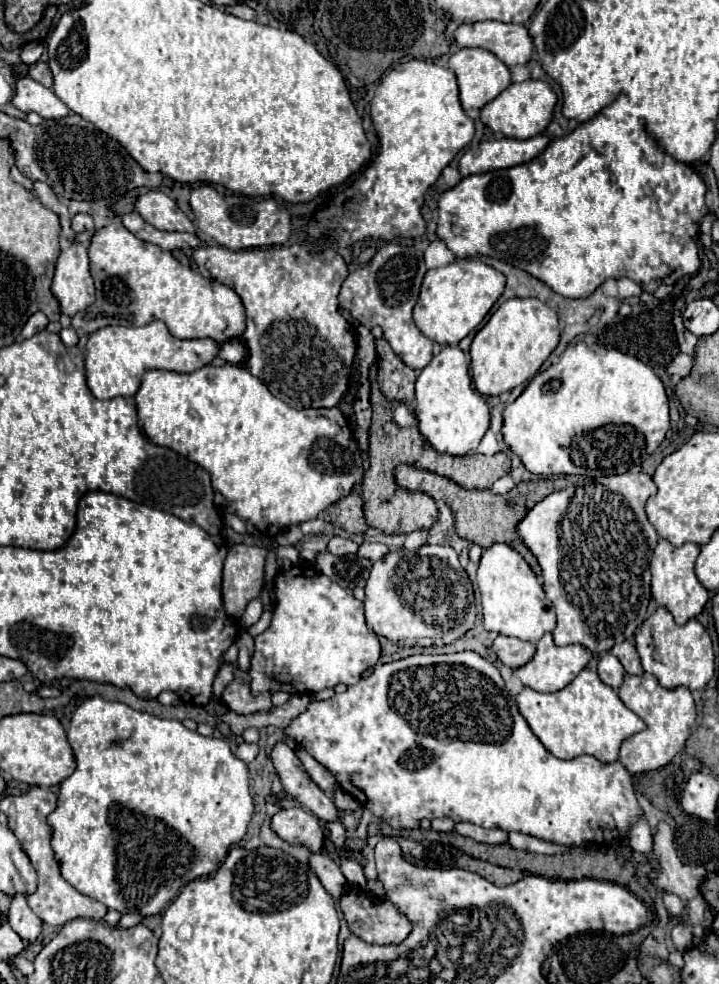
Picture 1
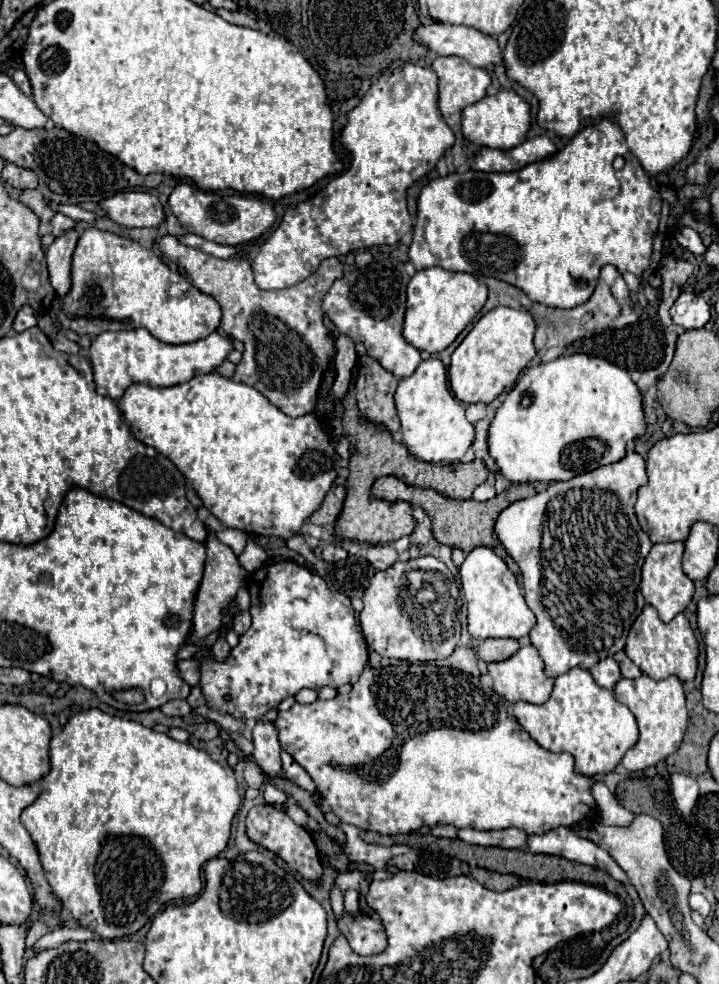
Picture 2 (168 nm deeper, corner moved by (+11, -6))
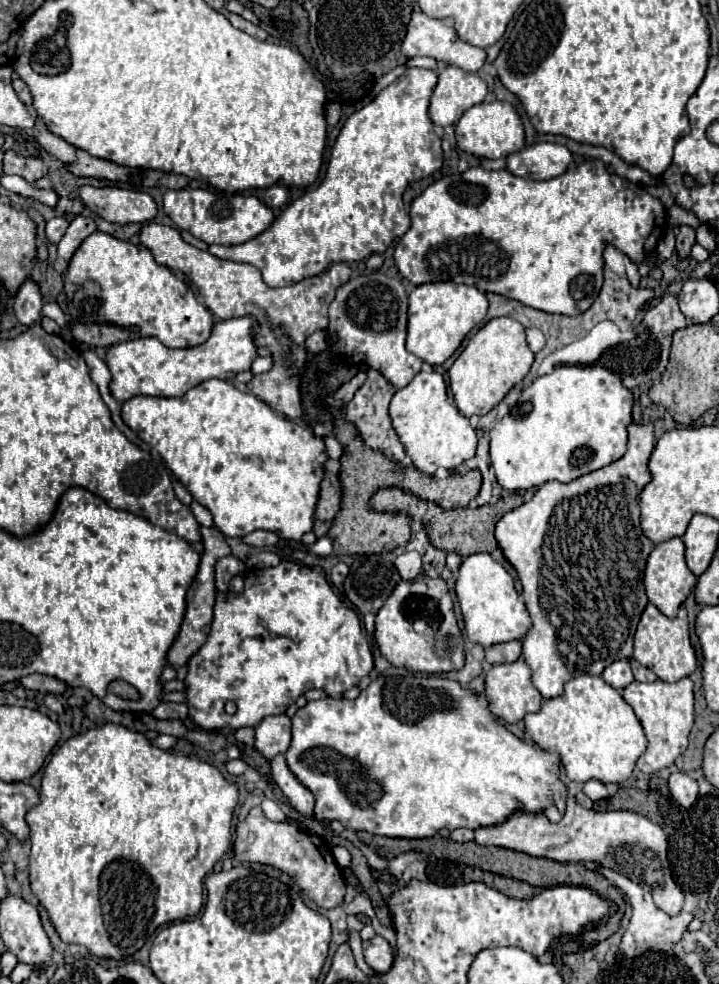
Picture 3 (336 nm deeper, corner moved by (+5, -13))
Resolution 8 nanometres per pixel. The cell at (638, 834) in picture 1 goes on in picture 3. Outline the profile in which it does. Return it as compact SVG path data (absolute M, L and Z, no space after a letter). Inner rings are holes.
M588 780L586 784L584 784L584 790L582 790L590 800L602 800L602 798L608 798L610 794L608 794L608 790L606 790L606 786L602 784L602 782L598 782L598 780Z

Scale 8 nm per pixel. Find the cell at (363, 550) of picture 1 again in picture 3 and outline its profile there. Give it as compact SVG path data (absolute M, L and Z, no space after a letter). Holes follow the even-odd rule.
M404 552L394 558L394 568L398 570L402 580L412 580L420 572L420 554L414 552Z

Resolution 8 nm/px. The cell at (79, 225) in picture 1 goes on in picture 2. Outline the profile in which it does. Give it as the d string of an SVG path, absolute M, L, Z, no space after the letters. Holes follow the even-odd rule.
M56 213L54 217L52 217L52 235L54 237L58 237L58 235L62 235L66 229L72 229L72 227L76 227L76 223L70 219L70 217L66 217L66 215L62 215L62 213Z

